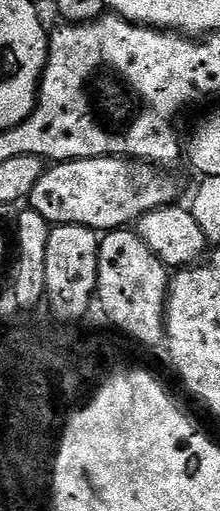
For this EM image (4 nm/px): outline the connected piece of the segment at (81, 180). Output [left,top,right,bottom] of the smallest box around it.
[27,157,181,231]

